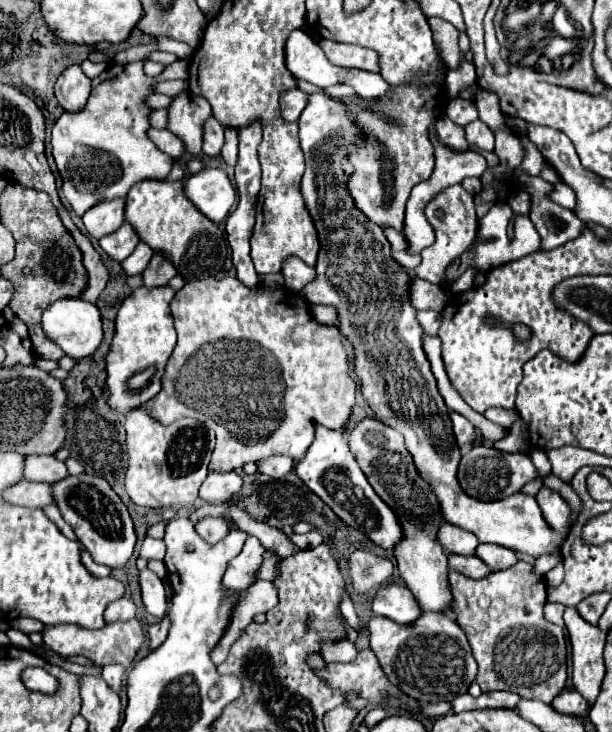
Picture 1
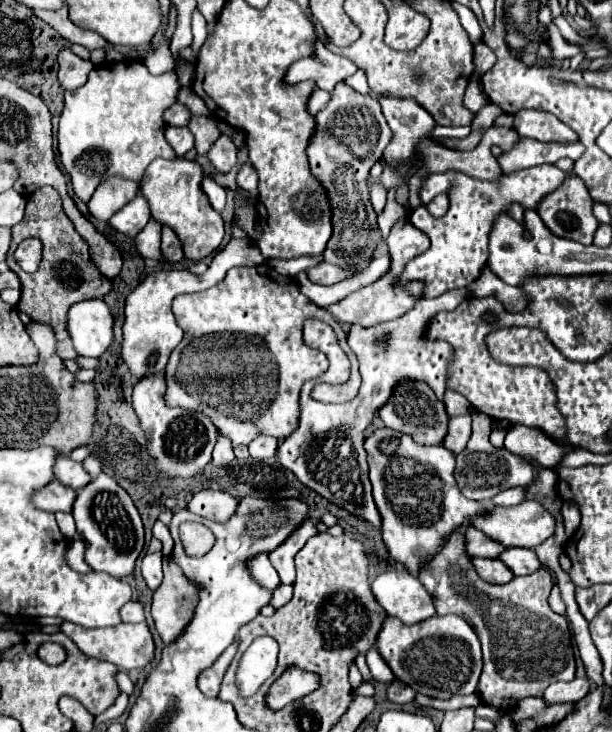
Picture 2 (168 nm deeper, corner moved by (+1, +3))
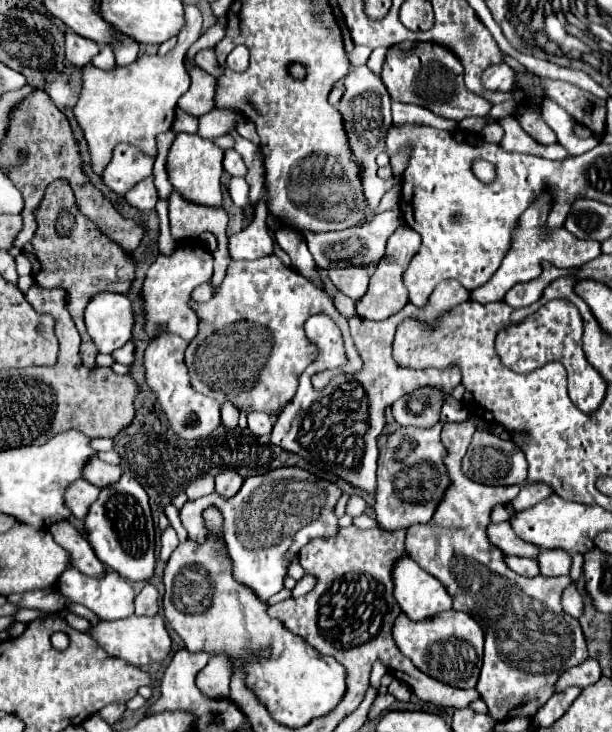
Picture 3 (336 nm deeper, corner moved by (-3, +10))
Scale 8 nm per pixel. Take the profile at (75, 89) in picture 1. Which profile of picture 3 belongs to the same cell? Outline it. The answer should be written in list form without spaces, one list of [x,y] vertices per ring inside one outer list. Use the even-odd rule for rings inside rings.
[[[71,31],[65,33],[65,55],[77,67],[91,63],[91,59],[99,53],[99,49],[101,47],[91,39],[79,37],[77,33],[71,33]]]

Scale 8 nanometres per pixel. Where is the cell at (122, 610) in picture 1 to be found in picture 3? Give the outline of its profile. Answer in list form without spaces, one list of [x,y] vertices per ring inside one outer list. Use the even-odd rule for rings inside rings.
[[[145,583],[141,593],[135,597],[135,615],[157,615],[159,593],[151,583]]]

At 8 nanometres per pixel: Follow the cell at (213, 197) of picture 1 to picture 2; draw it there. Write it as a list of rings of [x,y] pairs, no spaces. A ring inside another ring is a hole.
[[[209,176],[203,178],[201,188],[203,188],[205,196],[209,198],[211,206],[213,206],[217,212],[223,212],[223,208],[225,208],[225,196],[227,196],[227,194],[225,194],[225,188],[219,186],[215,180],[211,180]]]

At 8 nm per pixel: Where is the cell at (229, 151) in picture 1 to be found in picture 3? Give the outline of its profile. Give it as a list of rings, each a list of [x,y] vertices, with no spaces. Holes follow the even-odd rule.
[[[261,199],[255,211],[255,221],[249,225],[249,229],[243,229],[239,235],[229,237],[229,255],[233,261],[253,261],[273,253],[273,239],[267,235],[265,219],[267,207]]]

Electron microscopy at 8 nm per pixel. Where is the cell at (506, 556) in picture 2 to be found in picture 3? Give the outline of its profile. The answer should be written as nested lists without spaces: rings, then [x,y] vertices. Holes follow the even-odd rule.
[[[549,549],[541,551],[537,557],[541,565],[541,573],[545,577],[559,577],[559,575],[569,575],[571,569],[571,555],[561,549]]]

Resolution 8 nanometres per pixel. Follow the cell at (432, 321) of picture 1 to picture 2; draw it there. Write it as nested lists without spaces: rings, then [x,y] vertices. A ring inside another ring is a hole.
[[[449,290],[437,298],[423,298],[415,308],[407,314],[377,324],[371,328],[353,326],[349,334],[349,346],[359,360],[359,370],[363,376],[363,386],[359,394],[345,404],[325,404],[311,398],[311,390],[317,386],[315,380],[309,380],[301,390],[301,422],[299,428],[279,444],[277,458],[289,468],[307,488],[321,494],[331,504],[347,510],[353,516],[363,518],[373,528],[381,528],[381,514],[371,496],[371,484],[367,476],[367,462],[363,430],[371,424],[373,412],[377,412],[391,396],[393,386],[399,380],[427,380],[433,392],[443,398],[445,380],[447,380],[447,364],[451,360],[451,346],[445,342],[431,342],[425,338],[425,328],[431,324],[435,314],[445,310],[455,310],[469,292]]]

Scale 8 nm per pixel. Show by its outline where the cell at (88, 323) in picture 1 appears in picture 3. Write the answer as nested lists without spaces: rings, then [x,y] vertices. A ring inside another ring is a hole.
[[[119,293],[95,295],[85,309],[85,325],[99,353],[113,353],[123,347],[135,325],[129,297]]]

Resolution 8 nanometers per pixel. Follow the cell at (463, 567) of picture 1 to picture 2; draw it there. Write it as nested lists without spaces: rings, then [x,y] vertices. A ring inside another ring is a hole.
[[[471,558],[471,564],[475,566],[477,574],[493,584],[505,584],[507,580],[513,578],[513,572],[509,572],[509,568],[505,568],[505,564],[499,564],[497,558]]]

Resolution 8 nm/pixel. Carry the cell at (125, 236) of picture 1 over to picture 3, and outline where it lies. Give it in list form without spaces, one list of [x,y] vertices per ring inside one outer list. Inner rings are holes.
[[[147,177],[143,181],[139,181],[127,195],[125,199],[129,201],[129,205],[141,209],[141,211],[149,211],[155,207],[157,203],[157,189],[153,185],[153,177]]]

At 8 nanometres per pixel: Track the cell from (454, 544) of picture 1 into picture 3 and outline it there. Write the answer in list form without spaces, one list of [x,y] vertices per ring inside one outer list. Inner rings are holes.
[[[509,521],[503,523],[493,523],[489,525],[489,537],[491,543],[495,543],[505,555],[517,555],[517,557],[537,557],[541,553],[541,549],[529,541],[523,541],[521,537],[515,535],[515,531],[511,529]]]

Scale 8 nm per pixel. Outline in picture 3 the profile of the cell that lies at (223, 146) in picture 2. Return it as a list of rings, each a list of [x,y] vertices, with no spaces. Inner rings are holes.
[[[235,149],[225,151],[223,165],[225,165],[225,171],[227,171],[231,177],[245,177],[245,175],[247,175],[247,167],[245,167],[241,155],[239,155]]]

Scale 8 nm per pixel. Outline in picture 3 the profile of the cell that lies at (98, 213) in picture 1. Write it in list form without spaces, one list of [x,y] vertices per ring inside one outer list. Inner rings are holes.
[[[119,143],[113,149],[113,159],[103,171],[103,181],[117,195],[125,195],[137,181],[153,173],[155,157],[145,155],[129,143]]]

